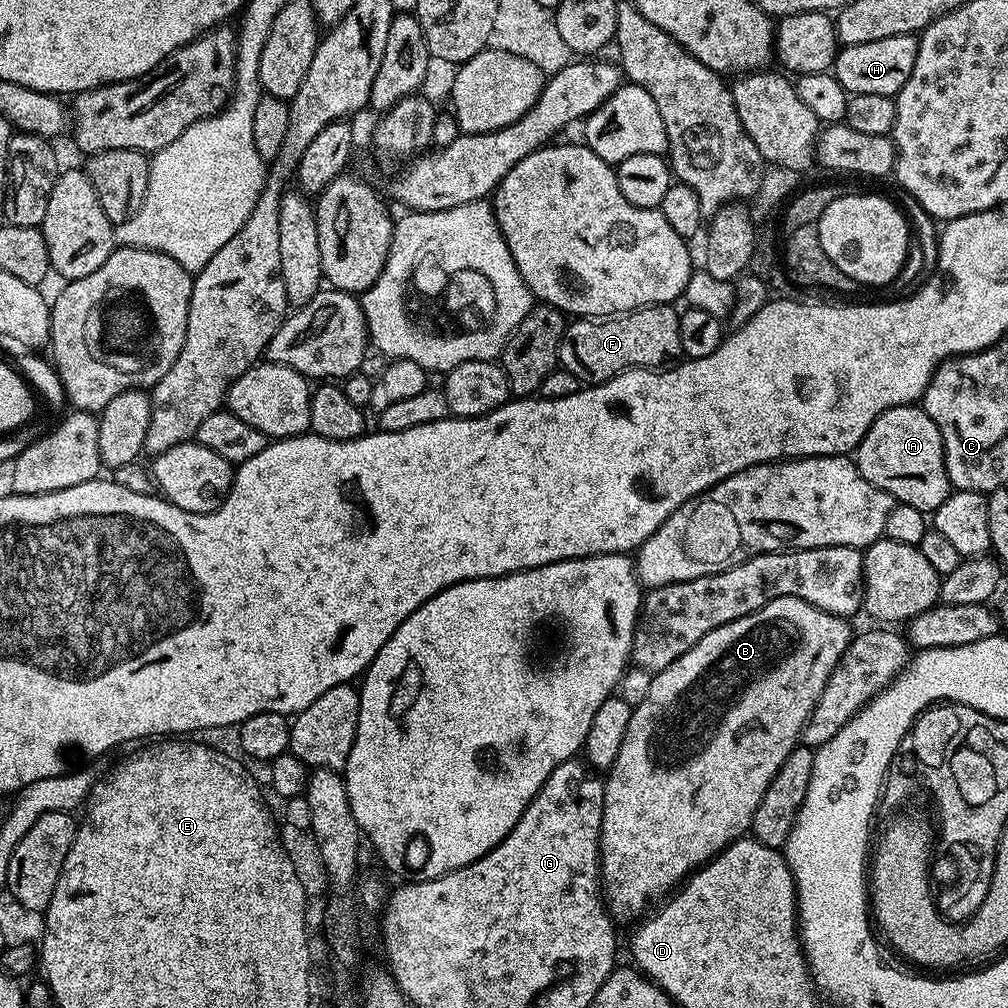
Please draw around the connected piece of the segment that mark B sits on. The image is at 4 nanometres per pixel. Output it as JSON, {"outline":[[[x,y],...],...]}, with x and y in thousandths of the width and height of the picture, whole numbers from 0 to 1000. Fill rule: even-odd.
{"outline":[[[773,591],[748,609],[740,609],[728,617],[720,617],[720,621],[712,621],[704,625],[704,629],[700,629],[700,633],[685,641],[685,645],[681,645],[677,653],[665,657],[661,665],[648,670],[641,692],[637,692],[637,696],[633,696],[633,700],[628,702],[625,708],[625,720],[621,720],[617,741],[613,743],[613,752],[609,752],[609,756],[601,763],[601,769],[598,771],[599,803],[595,820],[595,876],[603,907],[608,914],[627,912],[630,914],[638,910],[648,900],[647,893],[658,894],[690,862],[707,853],[720,839],[743,828],[748,804],[752,804],[752,796],[756,796],[756,788],[760,788],[776,756],[780,756],[782,749],[794,738],[794,729],[800,720],[803,708],[808,704],[819,677],[825,671],[825,666],[829,664],[835,649],[845,636],[847,623],[841,619],[844,618],[838,612],[828,611],[819,605],[812,605],[812,601],[804,601],[804,597],[796,593]]]}

